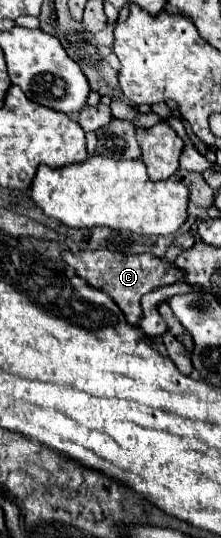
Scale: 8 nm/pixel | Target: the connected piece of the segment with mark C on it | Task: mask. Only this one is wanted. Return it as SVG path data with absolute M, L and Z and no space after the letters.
M85 249L85 251L79 251L79 253L69 253L69 251L63 251L61 253L63 261L75 269L75 273L85 279L91 287L107 293L111 299L115 299L117 307L123 311L125 319L131 323L131 325L137 325L139 321L139 313L141 313L141 307L139 307L139 301L145 293L153 291L153 289L159 289L166 285L171 285L183 278L183 271L177 269L173 263L161 261L159 257L151 255L151 253L143 253L143 255L123 255L123 253L115 253L115 251L109 251L109 249L103 249L103 251L91 251L91 249Z

